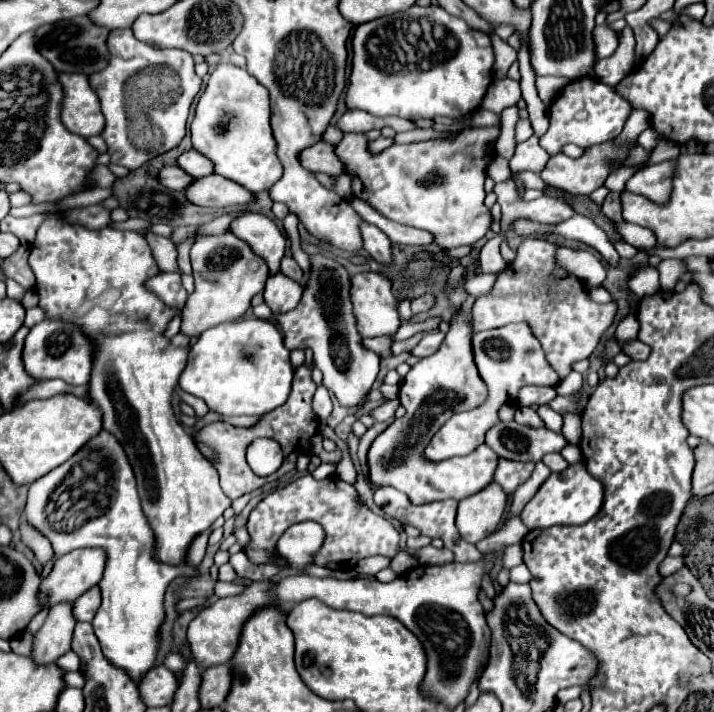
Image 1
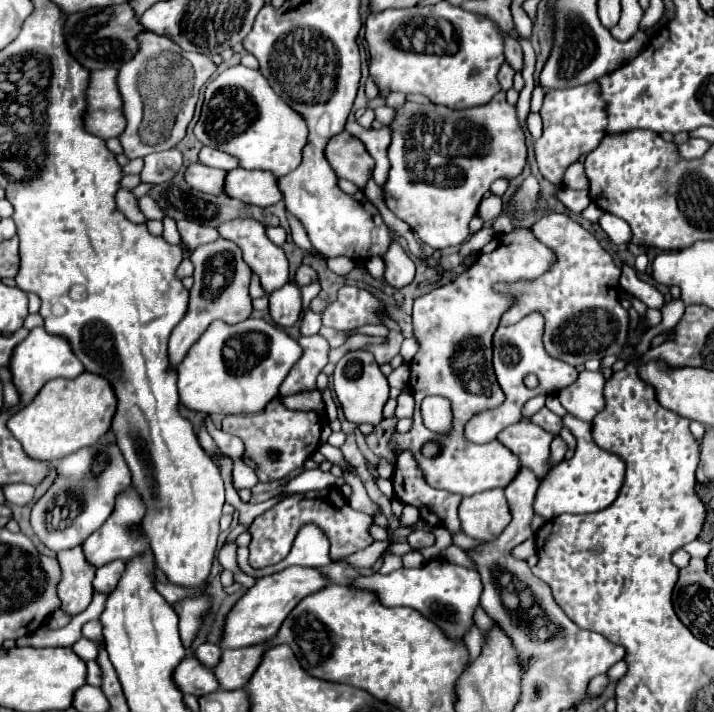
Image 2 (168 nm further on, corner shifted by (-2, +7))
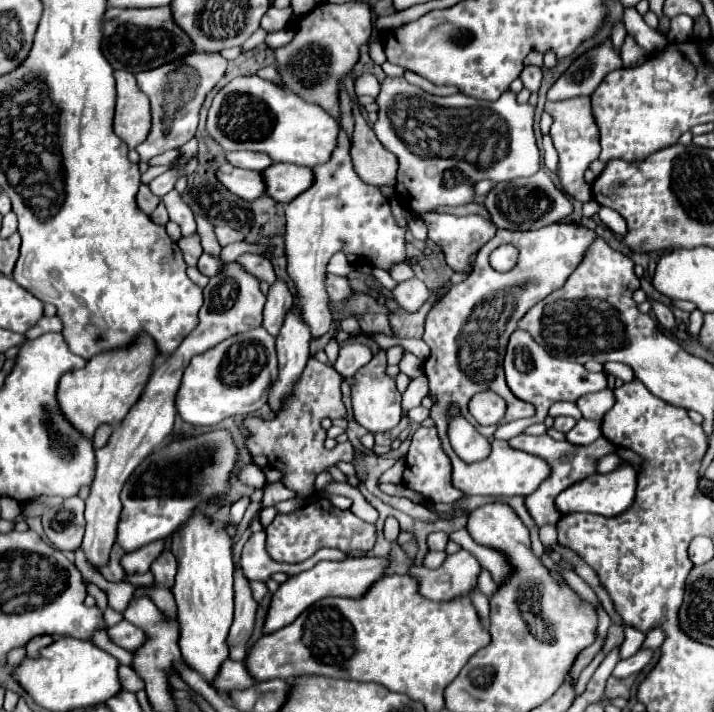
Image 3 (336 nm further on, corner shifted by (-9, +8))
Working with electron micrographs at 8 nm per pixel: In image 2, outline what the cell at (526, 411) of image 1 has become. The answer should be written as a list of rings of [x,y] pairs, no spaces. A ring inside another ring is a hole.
[[[542,408],[538,414],[532,416],[532,422],[538,424],[540,428],[544,428],[546,432],[552,432],[552,434],[558,434],[562,430],[562,418],[556,416],[554,412],[550,412],[548,408]]]

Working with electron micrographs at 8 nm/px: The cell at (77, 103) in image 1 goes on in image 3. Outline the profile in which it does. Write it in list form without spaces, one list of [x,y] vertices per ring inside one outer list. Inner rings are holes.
[[[115,71],[117,81],[117,105],[113,117],[115,135],[135,149],[149,133],[149,99],[145,93],[139,93],[133,73]]]

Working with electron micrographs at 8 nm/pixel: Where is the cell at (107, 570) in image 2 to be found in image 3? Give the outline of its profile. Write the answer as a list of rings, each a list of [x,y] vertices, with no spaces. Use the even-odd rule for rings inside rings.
[[[159,541],[159,543],[153,543],[153,545],[145,545],[143,549],[137,549],[135,553],[125,553],[121,557],[125,577],[131,577],[135,573],[145,573],[163,549],[165,549],[165,541]]]

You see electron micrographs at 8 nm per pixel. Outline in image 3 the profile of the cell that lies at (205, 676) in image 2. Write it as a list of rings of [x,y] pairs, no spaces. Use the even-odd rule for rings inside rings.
[[[223,661],[223,665],[219,667],[219,677],[215,677],[215,689],[225,693],[225,691],[233,691],[233,689],[247,689],[253,685],[253,679],[249,677],[245,663],[237,663],[237,661]]]

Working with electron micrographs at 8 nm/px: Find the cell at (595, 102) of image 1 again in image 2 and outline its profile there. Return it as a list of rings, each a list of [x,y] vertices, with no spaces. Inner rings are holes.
[[[596,82],[568,90],[552,90],[544,96],[544,106],[540,110],[544,122],[544,134],[540,140],[536,140],[534,150],[540,174],[554,186],[562,186],[566,168],[578,162],[580,156],[592,152],[604,138],[606,114],[602,102],[604,100],[600,98],[600,88]]]

